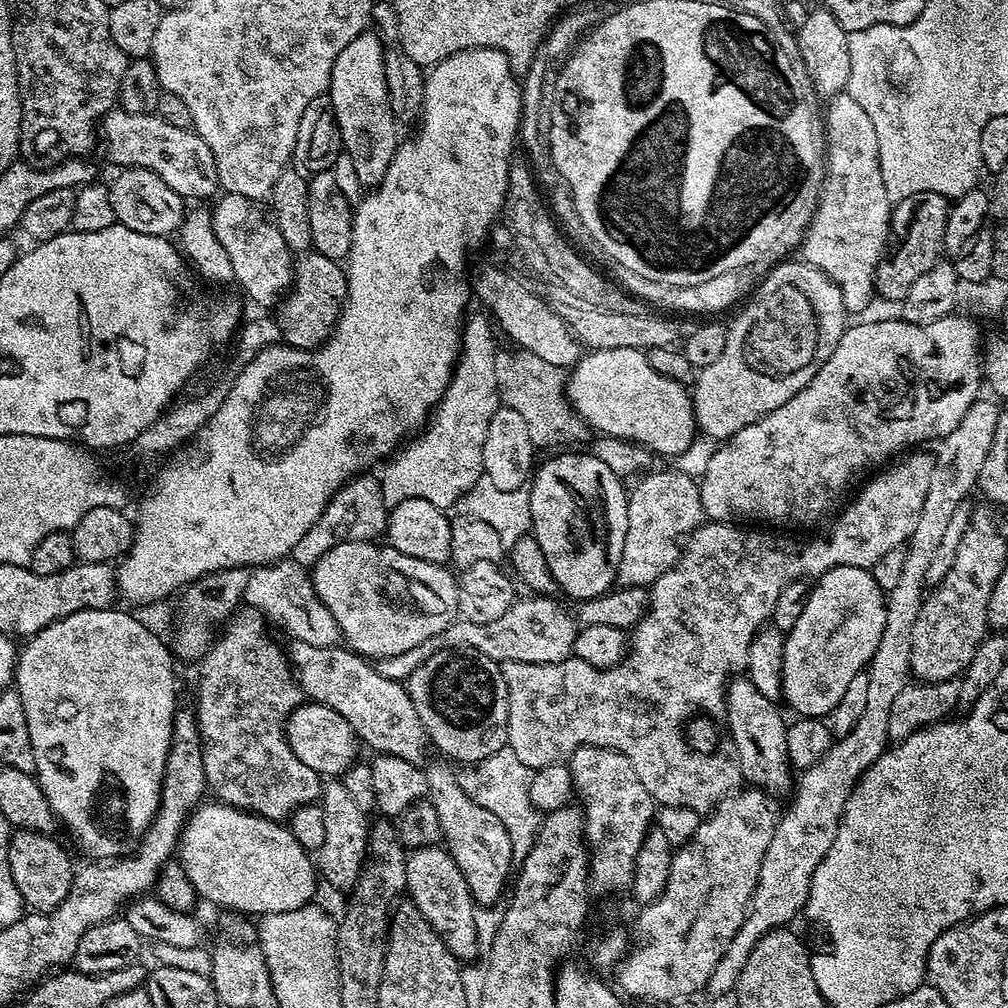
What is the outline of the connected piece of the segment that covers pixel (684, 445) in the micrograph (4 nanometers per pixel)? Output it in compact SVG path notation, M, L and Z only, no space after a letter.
M598 349L581 355L567 377L567 399L575 412L599 435L640 444L657 457L682 455L698 436L689 389L679 380L658 374L658 370L650 366L647 355L638 349Z

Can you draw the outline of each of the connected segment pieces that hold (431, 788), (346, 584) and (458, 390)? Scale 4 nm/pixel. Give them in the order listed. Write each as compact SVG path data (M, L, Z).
M427 765L428 795L427 799L438 810L438 822L442 826L443 843L454 858L458 870L466 878L466 886L470 886L470 894L477 905L492 906L504 892L504 883L514 872L514 857L510 846L510 834L506 834L506 826L480 805L456 781L456 776L447 768L449 765Z
M348 541L334 546L316 564L313 564L310 568L310 575L316 596L326 606L326 610L330 610L330 614L334 614L334 622L338 622L343 643L351 651L355 652L357 656L362 656L369 661L375 662L382 658L406 654L406 650L414 650L414 646L422 646L423 644L435 641L435 636L440 636L443 632L445 635L451 629L452 625L457 623L460 610L458 606L458 580L455 575L451 576L447 572L448 570L445 565L422 562L422 558L410 558L410 554L402 554L398 550L394 550L392 547L385 546L380 542Z
M470 320L465 321L460 334L460 359L456 361L456 369L452 372L452 381L448 384L444 397L431 413L430 423L415 439L403 445L391 462L388 462L392 464L383 465L384 473L378 476L382 498L388 506L406 502L406 498L426 498L426 502L434 502L434 506L448 510L483 477L482 449L486 442L486 433L490 419L502 404L496 382L497 355L498 348L495 348L493 340L480 332L474 332Z

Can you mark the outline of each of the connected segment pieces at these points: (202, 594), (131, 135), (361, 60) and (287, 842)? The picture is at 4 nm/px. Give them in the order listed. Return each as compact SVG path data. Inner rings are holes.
M223 568L202 577L195 584L183 589L180 600L180 613L176 616L176 629L170 639L170 651L173 657L200 662L214 643L216 627L220 616L231 617L234 610L241 607L250 586L251 571L247 568Z
M113 110L99 121L98 132L105 154L117 164L117 169L140 167L153 171L185 201L204 202L212 188L217 187L210 146L192 128L170 126L170 122L150 112L129 116L123 110Z
M365 30L338 54L331 67L328 95L334 106L341 147L353 159L354 170L364 188L380 184L400 141L400 134L396 132L398 122L389 106L385 51L383 39L375 31Z
M201 803L189 815L178 845L178 859L201 901L209 900L210 903L224 908L220 910L227 910L232 914L247 914L252 918L282 914L286 910L298 910L303 904L313 903L315 896L312 895L316 892L318 872L310 853L298 846L298 838L294 838L291 827L279 820L267 820L229 804L208 803Z

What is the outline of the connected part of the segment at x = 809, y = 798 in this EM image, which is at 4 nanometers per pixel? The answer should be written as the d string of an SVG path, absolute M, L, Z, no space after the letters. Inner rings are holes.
M977 398L970 410L962 414L962 422L958 422L958 426L954 426L954 430L939 441L937 448L940 449L935 449L936 465L934 470L930 470L926 502L922 502L922 514L918 518L918 526L914 526L914 534L906 541L898 583L894 590L886 594L886 626L882 630L882 642L878 642L878 650L874 650L874 658L866 669L869 676L866 710L854 730L837 739L832 748L826 750L825 756L819 762L814 762L814 766L799 773L794 784L796 797L777 819L774 838L770 840L762 860L762 870L752 895L752 904L748 908L748 917L742 922L738 934L734 934L718 966L714 966L714 974L710 974L708 979L709 993L724 996L728 992L729 995L735 989L756 943L775 928L791 925L791 920L799 912L801 915L805 911L814 870L818 870L818 862L826 858L826 850L830 850L834 843L834 834L838 834L840 819L850 794L856 789L862 774L866 774L866 770L870 770L870 766L874 766L874 762L878 762L880 755L889 747L890 710L912 676L910 646L914 638L914 622L918 622L918 610L924 605L926 569L942 542L950 518L954 518L954 510L958 510L958 506L965 503L969 499L967 496L979 485L982 462L986 462L986 454L990 454L994 430L998 430L1000 410L999 403L987 404L984 398Z

